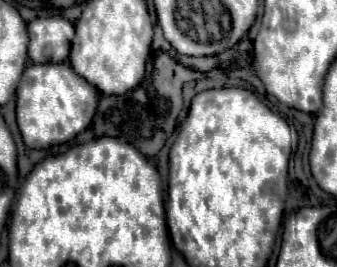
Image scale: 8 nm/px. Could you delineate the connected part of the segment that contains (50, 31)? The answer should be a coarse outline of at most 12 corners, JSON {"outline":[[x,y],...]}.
{"outline":[[64,17],[28,23],[34,63],[64,63],[74,23]]}

